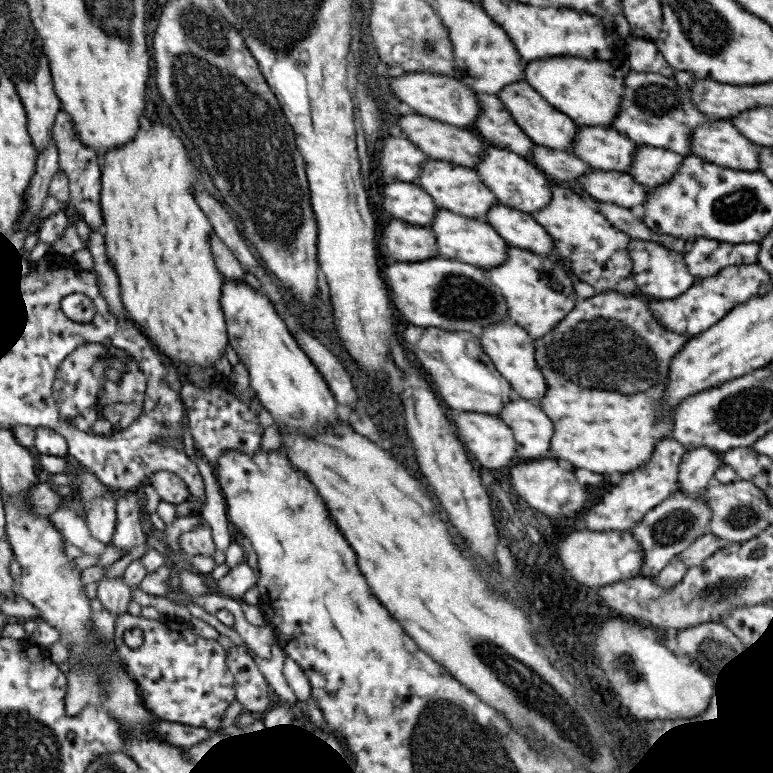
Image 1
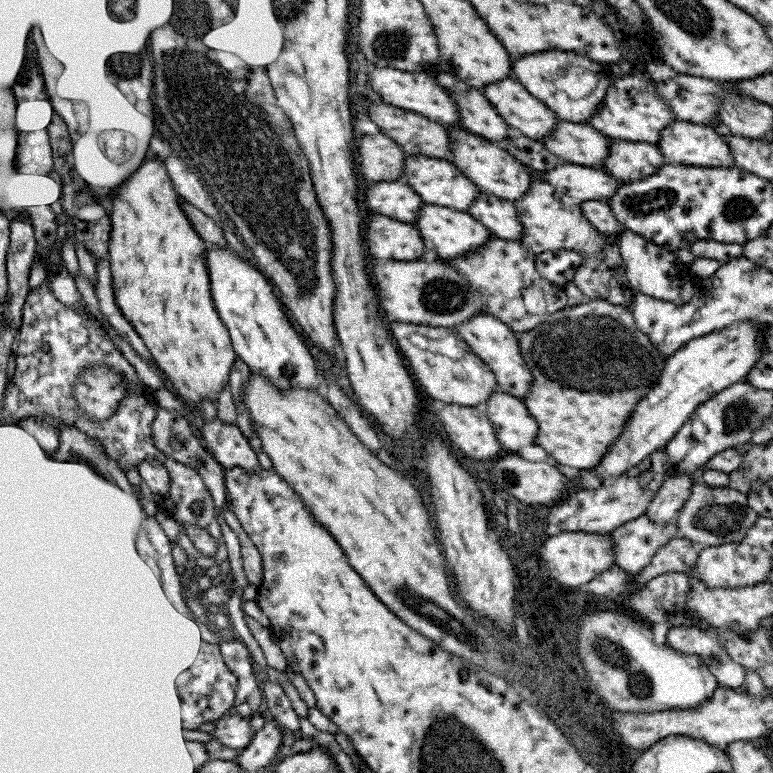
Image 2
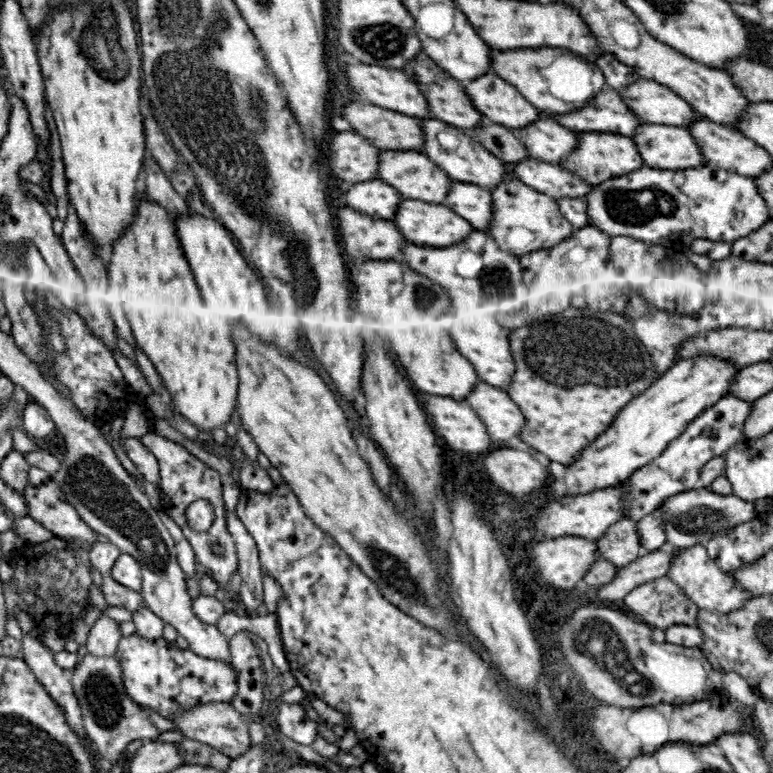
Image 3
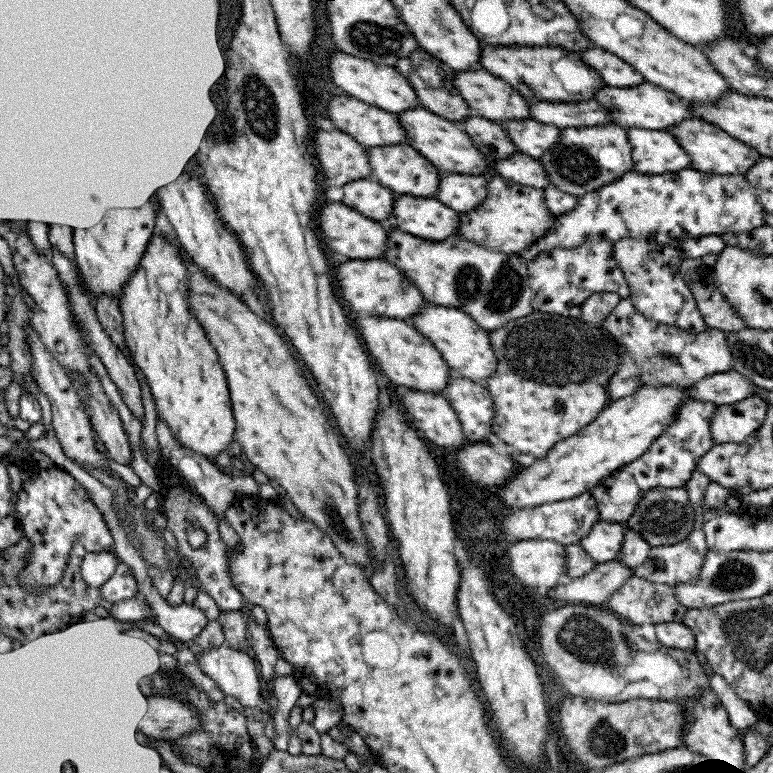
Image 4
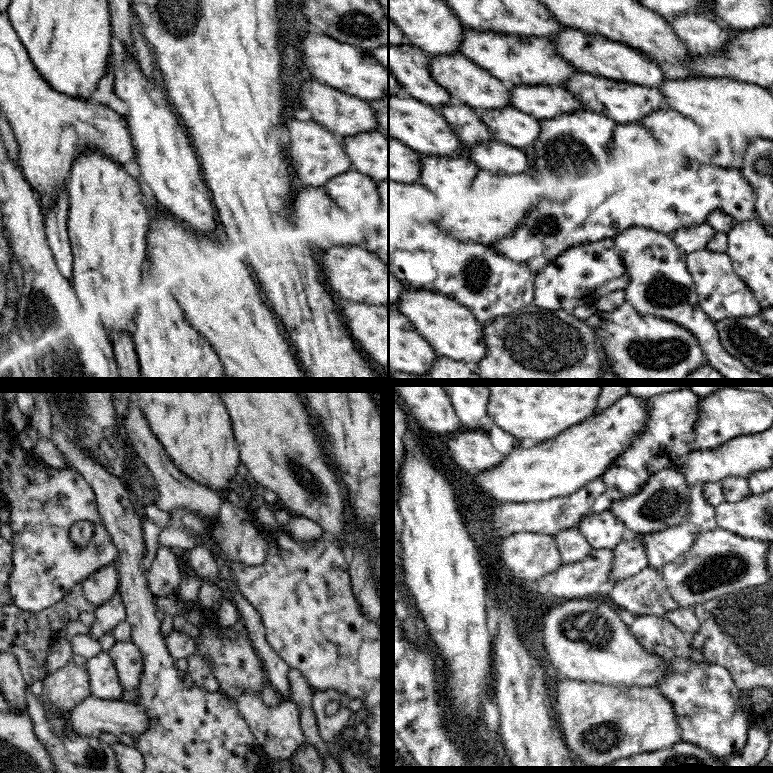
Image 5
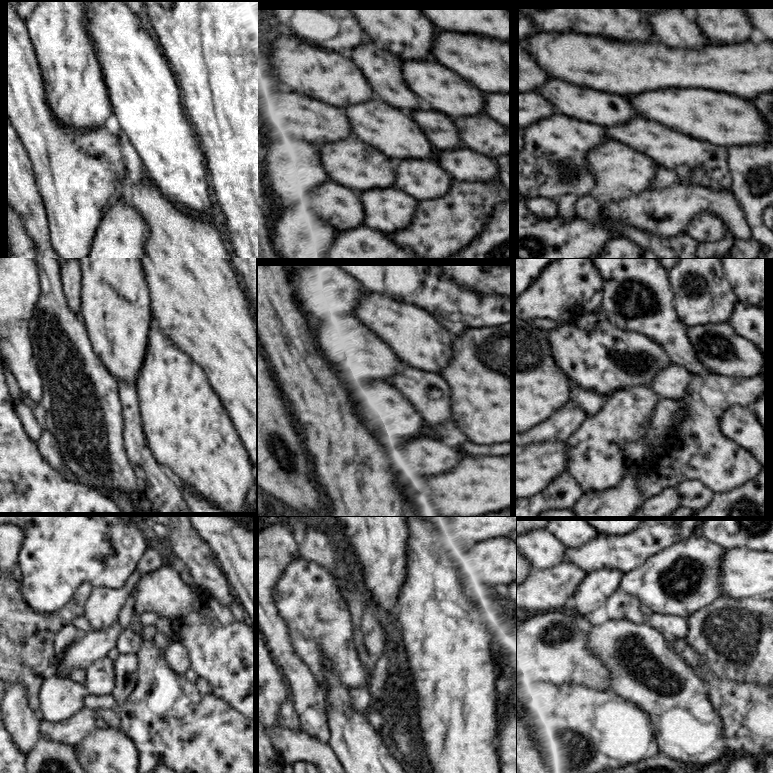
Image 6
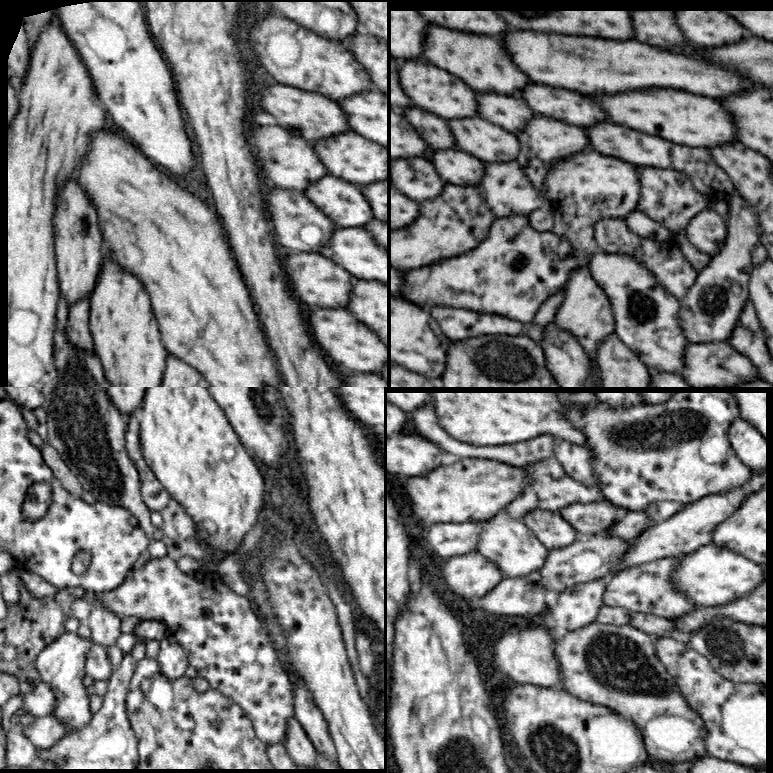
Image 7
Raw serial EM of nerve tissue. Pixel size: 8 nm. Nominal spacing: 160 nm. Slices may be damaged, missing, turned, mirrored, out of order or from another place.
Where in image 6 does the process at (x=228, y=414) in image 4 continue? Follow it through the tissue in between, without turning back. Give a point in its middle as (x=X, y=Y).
(x=186, y=429)

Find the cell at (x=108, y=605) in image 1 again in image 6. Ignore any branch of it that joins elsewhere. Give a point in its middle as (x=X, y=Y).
(x=59, y=697)

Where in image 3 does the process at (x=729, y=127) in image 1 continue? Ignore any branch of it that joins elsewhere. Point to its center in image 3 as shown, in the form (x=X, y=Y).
(x=672, y=148)

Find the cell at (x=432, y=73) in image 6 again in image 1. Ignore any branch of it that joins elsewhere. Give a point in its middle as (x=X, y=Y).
(x=544, y=125)

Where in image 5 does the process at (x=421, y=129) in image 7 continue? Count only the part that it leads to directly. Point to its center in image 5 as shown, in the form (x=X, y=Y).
(x=465, y=124)

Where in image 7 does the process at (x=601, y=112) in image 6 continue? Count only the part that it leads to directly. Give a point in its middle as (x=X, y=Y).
(x=564, y=106)

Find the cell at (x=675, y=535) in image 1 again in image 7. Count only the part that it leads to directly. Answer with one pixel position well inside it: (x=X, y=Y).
(x=550, y=529)

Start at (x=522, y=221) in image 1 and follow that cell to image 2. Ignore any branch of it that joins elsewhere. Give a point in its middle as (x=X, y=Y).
(x=498, y=215)

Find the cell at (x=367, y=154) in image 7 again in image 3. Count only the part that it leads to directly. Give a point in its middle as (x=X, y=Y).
(x=414, y=176)

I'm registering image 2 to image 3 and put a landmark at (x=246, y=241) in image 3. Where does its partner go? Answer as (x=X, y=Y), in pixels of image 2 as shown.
(x=252, y=241)

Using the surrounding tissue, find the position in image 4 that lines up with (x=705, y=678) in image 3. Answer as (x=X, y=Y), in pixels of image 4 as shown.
(x=699, y=678)

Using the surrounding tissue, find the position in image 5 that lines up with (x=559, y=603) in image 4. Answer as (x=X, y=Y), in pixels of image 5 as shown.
(x=572, y=594)

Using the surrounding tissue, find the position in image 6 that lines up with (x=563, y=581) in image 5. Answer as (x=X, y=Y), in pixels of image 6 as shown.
(x=548, y=590)

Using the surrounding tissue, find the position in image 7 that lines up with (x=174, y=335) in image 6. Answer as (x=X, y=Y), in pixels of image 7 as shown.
(x=182, y=335)

